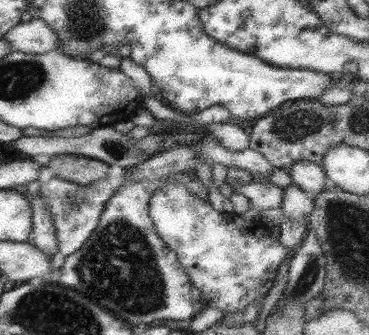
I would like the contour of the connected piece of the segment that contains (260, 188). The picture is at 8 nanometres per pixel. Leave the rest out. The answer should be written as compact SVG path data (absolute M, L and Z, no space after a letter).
M242 183L242 185L232 185L232 193L240 193L250 201L250 209L262 211L262 209L278 209L282 207L282 189L278 189L272 183Z

